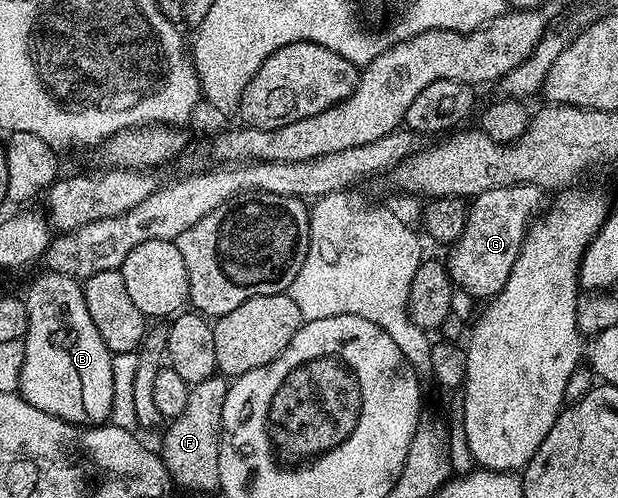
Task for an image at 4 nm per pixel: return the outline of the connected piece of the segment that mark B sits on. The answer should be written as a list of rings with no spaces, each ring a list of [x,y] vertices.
[[[45,270],[44,275],[40,275],[28,287],[28,295],[24,299],[24,304],[28,310],[28,328],[24,334],[24,360],[22,361],[22,373],[20,374],[20,389],[18,394],[24,398],[34,409],[42,409],[42,413],[57,415],[62,421],[67,423],[77,423],[80,427],[98,427],[109,422],[112,415],[112,402],[116,399],[116,371],[112,368],[114,355],[108,351],[106,343],[98,333],[94,320],[90,317],[90,310],[86,305],[83,286],[70,275],[63,275],[57,271]]]

